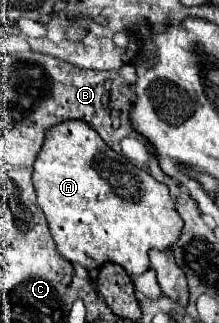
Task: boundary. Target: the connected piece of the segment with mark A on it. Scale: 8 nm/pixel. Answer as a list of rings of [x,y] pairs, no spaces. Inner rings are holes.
[[[64,121],[48,129],[42,151],[34,161],[34,189],[38,205],[44,211],[48,229],[54,237],[56,251],[66,261],[78,263],[88,271],[110,261],[122,265],[132,277],[142,275],[146,269],[150,269],[148,251],[168,251],[178,241],[184,227],[168,187],[156,181],[144,169],[134,167],[128,157],[106,147],[98,133],[94,133],[94,129],[90,129],[84,121]]]

